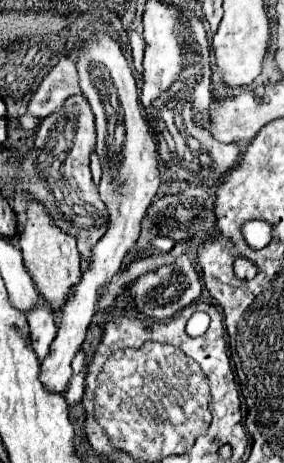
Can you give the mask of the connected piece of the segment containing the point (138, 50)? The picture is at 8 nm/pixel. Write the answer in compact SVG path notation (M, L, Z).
M132 31L130 33L130 49L132 49L132 61L134 61L134 69L138 69L138 75L142 77L142 57L144 57L144 39L140 33Z

